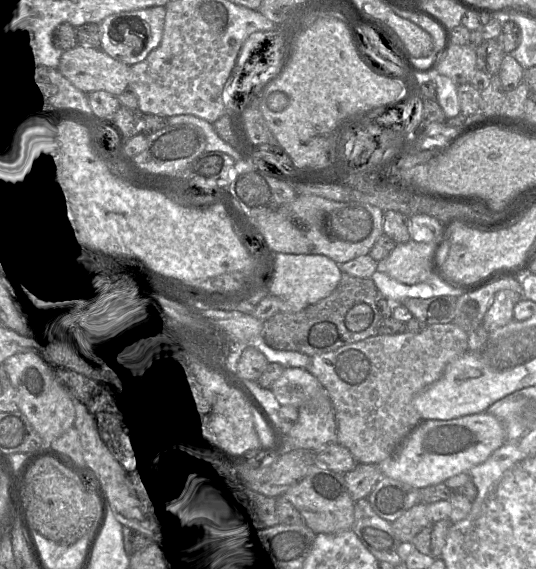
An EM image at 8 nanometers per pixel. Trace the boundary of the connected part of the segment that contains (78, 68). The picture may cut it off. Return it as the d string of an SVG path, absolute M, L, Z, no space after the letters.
M80 44L63 52L57 70L84 93L103 90L117 96L130 80L130 66L101 49Z

